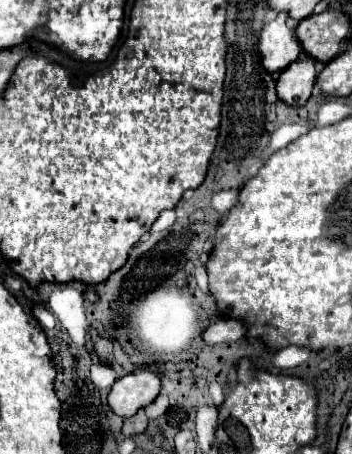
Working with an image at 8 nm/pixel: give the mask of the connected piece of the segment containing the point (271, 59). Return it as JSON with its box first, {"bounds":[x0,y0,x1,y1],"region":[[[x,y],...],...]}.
{"bounds":[258,13,302,73],"region":[[[278,13],[276,19],[266,23],[262,29],[258,49],[262,55],[262,65],[268,73],[286,69],[302,53],[294,29],[290,29],[286,21],[288,21],[286,13]]]}

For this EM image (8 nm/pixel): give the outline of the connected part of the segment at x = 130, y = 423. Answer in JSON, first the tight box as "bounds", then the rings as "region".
{"bounds":[122,409,148,437],"region":[[[140,409],[136,415],[124,419],[124,427],[122,427],[122,433],[126,437],[132,437],[132,435],[138,435],[138,433],[144,433],[148,427],[148,417],[144,415],[144,409]]]}

